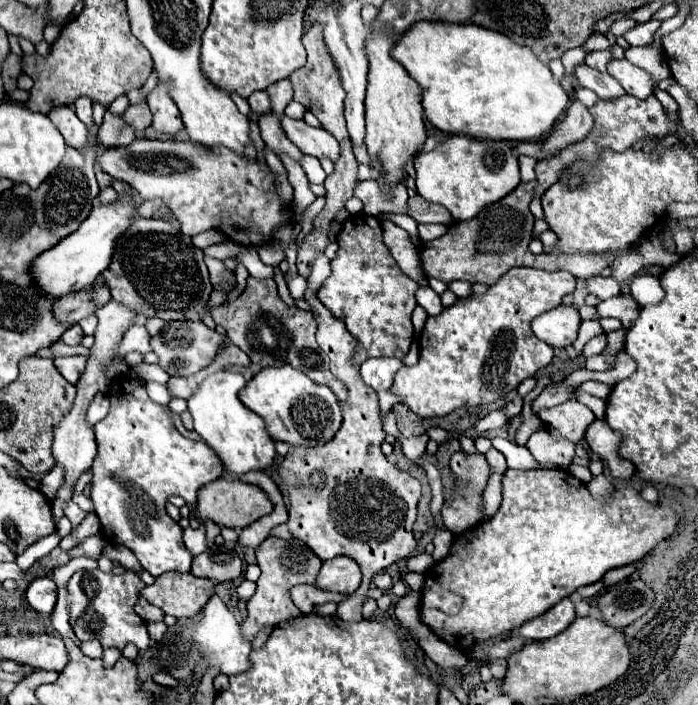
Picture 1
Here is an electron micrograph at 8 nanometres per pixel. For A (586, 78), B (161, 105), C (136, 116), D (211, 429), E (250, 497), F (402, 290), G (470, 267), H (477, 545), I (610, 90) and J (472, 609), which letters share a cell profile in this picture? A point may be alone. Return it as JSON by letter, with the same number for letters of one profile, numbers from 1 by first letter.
{"A":1,"B":2,"C":3,"D":4,"E":5,"F":6,"G":7,"H":8,"I":1,"J":8}

